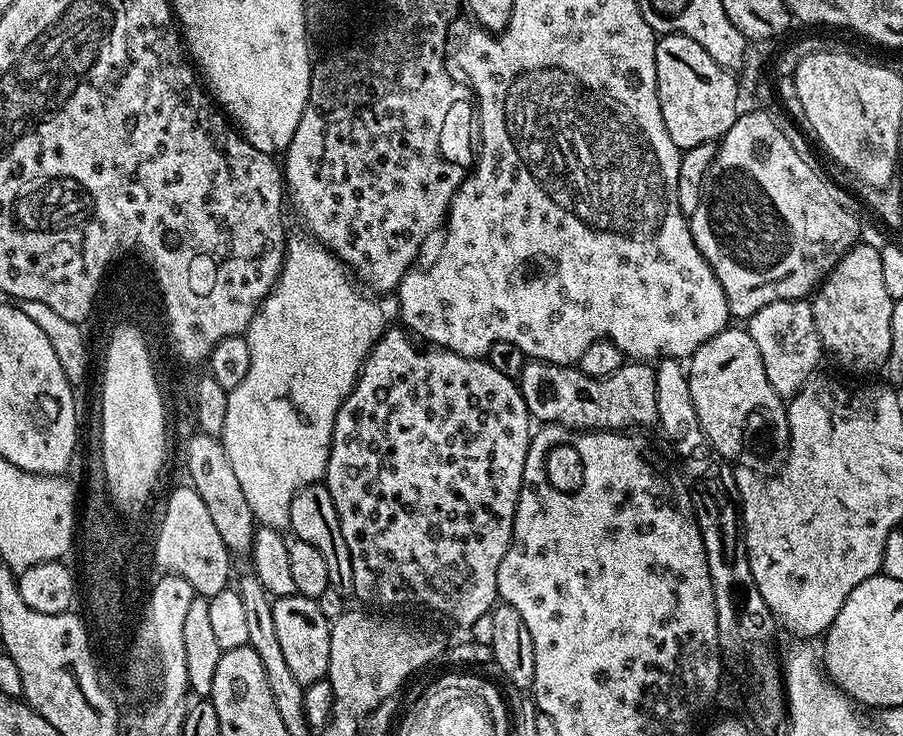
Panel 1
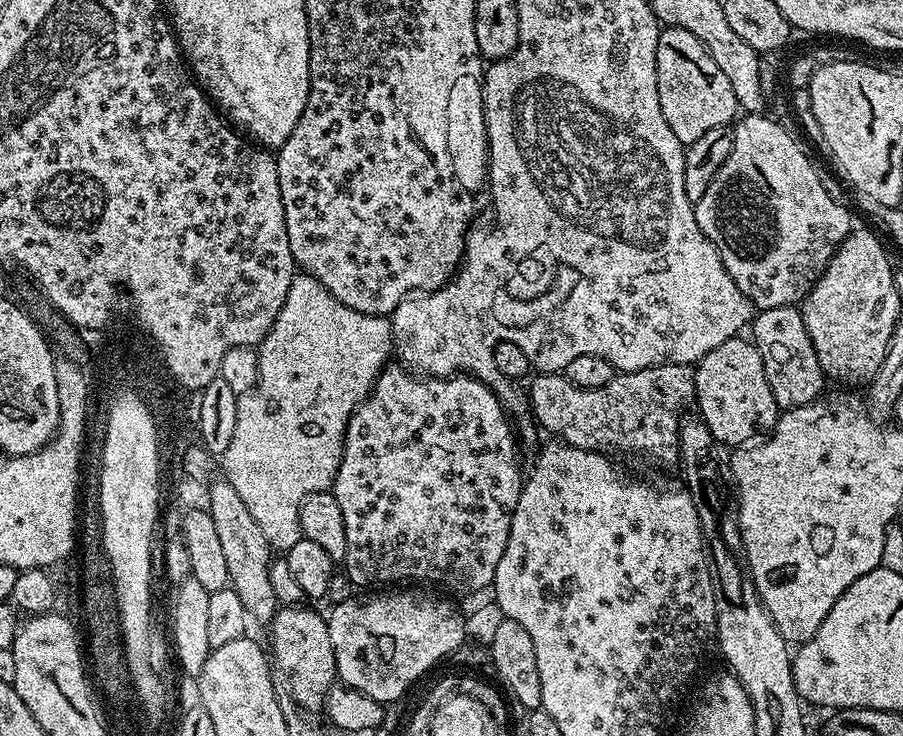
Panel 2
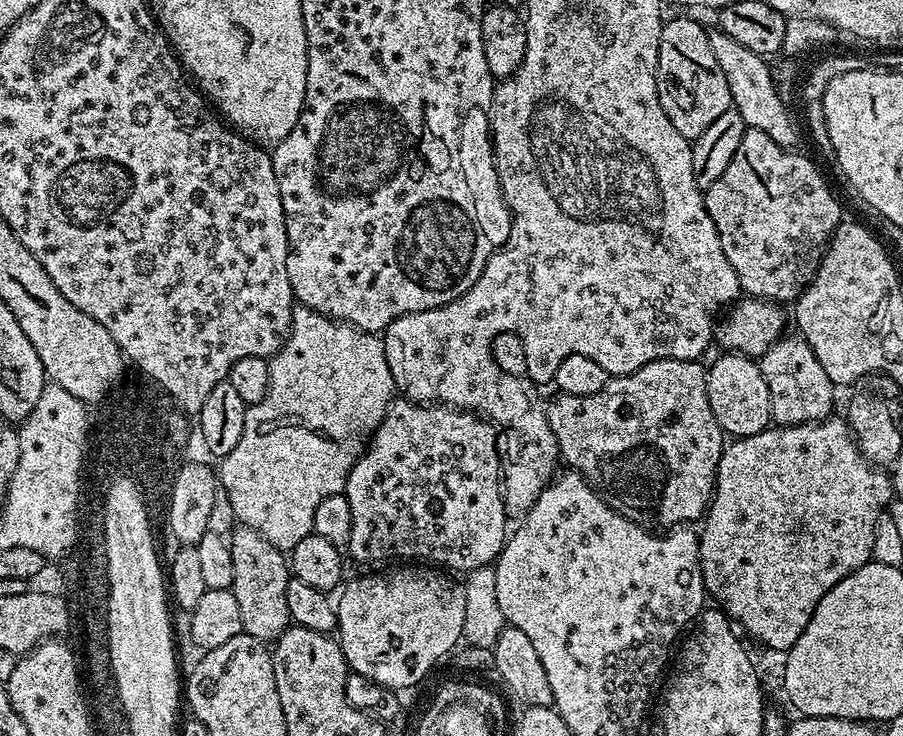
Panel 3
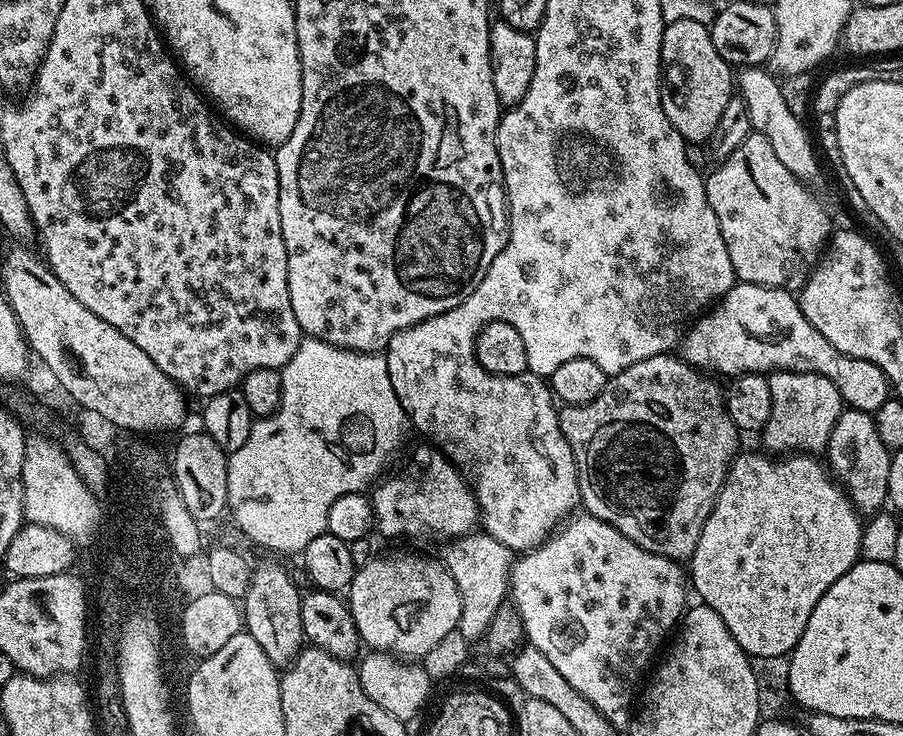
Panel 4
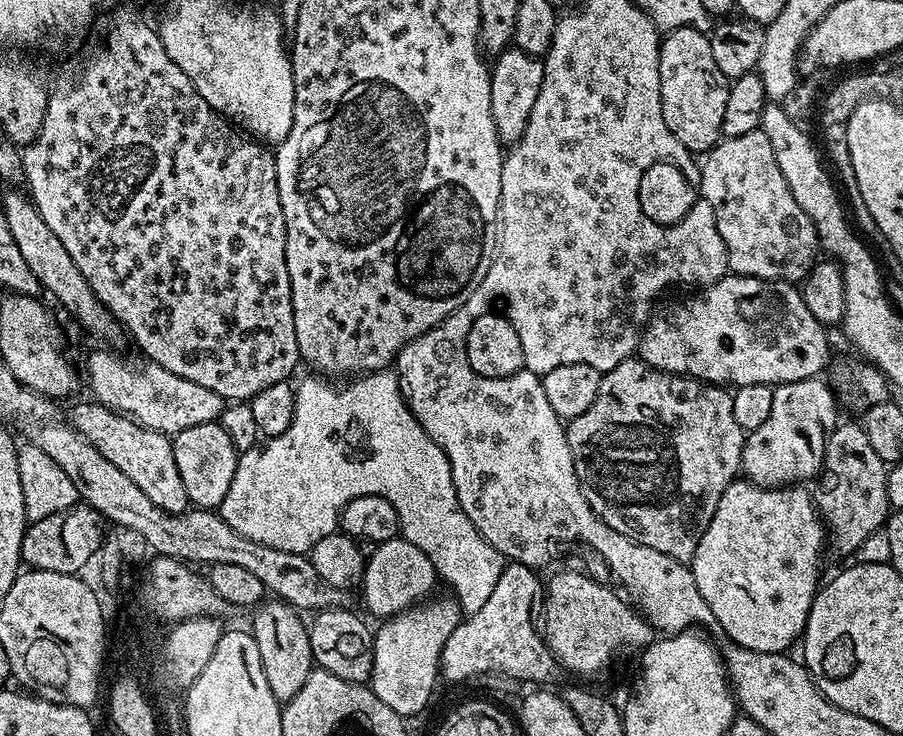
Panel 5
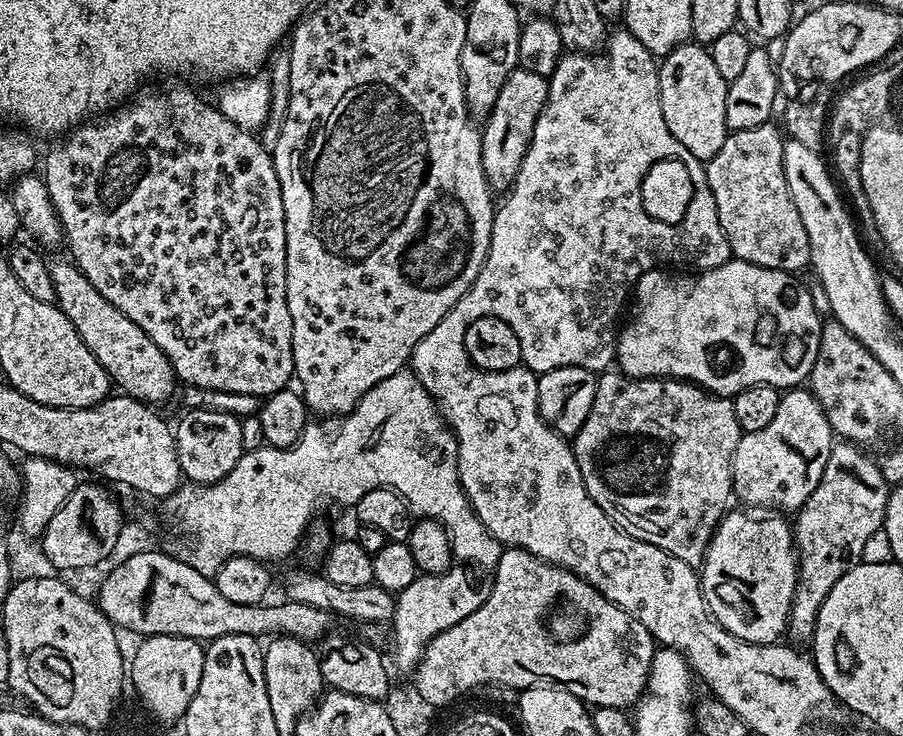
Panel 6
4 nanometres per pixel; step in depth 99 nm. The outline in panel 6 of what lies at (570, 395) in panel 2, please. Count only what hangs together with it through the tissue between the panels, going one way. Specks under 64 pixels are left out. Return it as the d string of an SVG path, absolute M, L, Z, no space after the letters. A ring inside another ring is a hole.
M605 370L599 373L596 381L594 406L590 406L590 414L586 414L586 422L582 426L582 430L578 430L571 445L572 451L576 454L578 470L582 470L582 482L590 494L590 498L594 498L594 502L598 502L598 506L602 506L604 513L623 532L630 534L636 540L650 542L650 546L658 546L658 550L666 550L666 554L674 554L674 558L680 558L682 562L700 566L703 565L704 552L708 549L708 543L712 541L712 535L716 533L720 519L724 517L725 511L729 507L728 500L730 501L732 496L732 459L741 435L738 420L734 418L734 406L731 399L705 392L703 388L682 380L671 378L638 380L624 375L619 370Z

